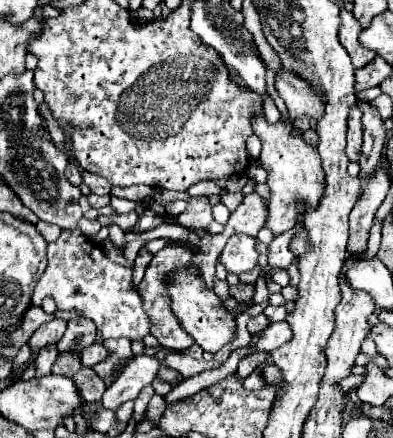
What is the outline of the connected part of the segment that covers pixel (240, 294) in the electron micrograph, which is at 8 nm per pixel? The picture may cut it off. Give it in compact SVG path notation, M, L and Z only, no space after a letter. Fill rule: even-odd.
M240 284L236 288L230 288L230 294L238 300L238 302L250 302L254 296L254 288L248 284Z

